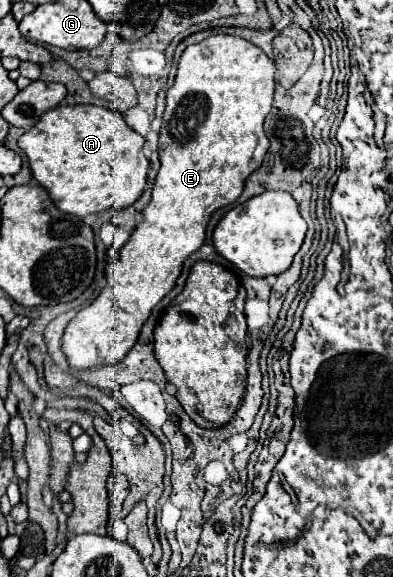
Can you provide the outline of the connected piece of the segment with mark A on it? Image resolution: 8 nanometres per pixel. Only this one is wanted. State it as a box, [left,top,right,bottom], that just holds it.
[19,105,149,217]

